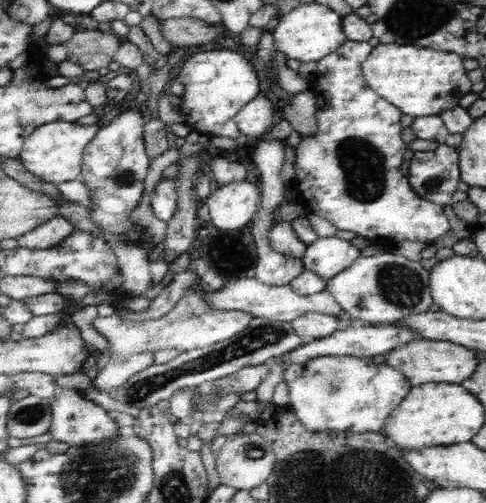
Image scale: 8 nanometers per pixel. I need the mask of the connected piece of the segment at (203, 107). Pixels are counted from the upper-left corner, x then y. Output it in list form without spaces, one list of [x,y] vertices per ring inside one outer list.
[[[210,50],[197,51],[185,61],[178,60],[178,75],[175,81],[186,88],[180,96],[179,111],[190,131],[197,131],[209,137],[231,137],[236,139],[241,133],[235,117],[240,108],[253,97],[263,92],[265,83],[261,73],[248,62],[239,51]]]

